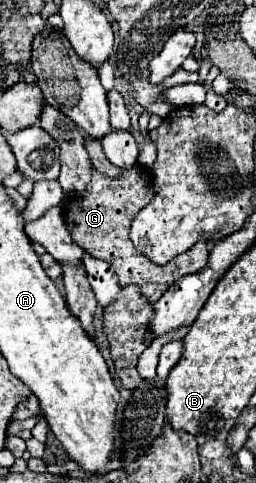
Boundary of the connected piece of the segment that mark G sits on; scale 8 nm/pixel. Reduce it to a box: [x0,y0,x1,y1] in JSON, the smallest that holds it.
[64,168,210,302]

